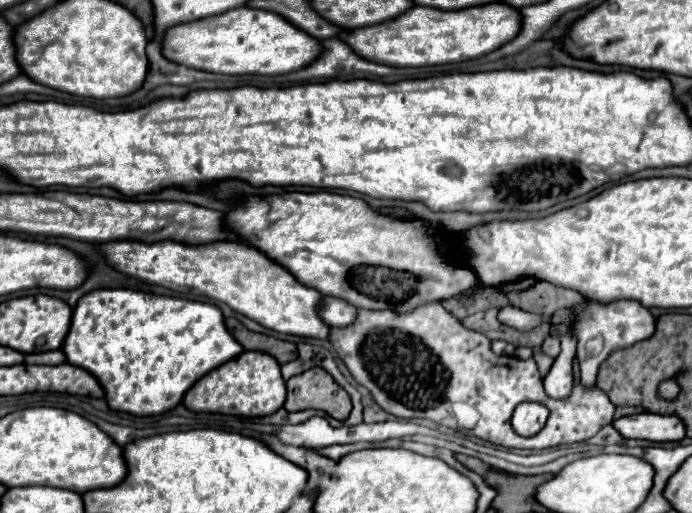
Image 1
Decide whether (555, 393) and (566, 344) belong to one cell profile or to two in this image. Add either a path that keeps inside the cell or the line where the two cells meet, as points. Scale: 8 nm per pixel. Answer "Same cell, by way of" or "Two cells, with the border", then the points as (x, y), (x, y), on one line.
Same cell, by way of (556, 374)

